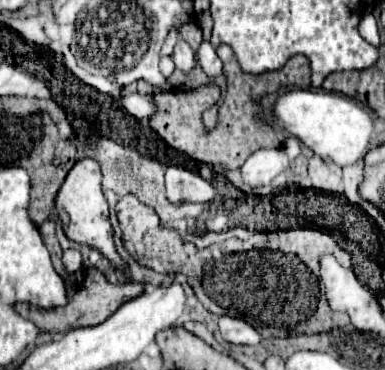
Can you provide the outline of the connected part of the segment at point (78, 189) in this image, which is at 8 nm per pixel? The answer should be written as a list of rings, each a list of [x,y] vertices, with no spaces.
[[[93,159],[77,161],[57,193],[55,209],[57,209],[59,219],[63,223],[63,231],[71,241],[85,243],[85,245],[101,251],[115,269],[127,271],[127,263],[121,259],[121,255],[115,249],[113,227],[109,223],[109,205],[107,205],[107,199],[101,191],[101,179],[103,177],[101,177],[101,169],[99,169],[97,161],[93,161]]]

